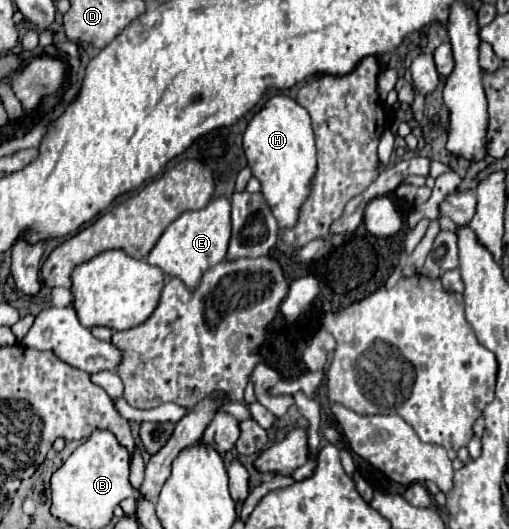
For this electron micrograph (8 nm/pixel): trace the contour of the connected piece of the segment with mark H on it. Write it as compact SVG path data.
M273 95L265 107L251 119L243 133L243 149L253 177L261 183L265 203L271 207L279 229L293 229L301 215L301 205L311 193L311 181L317 171L315 139L309 113L291 97Z

